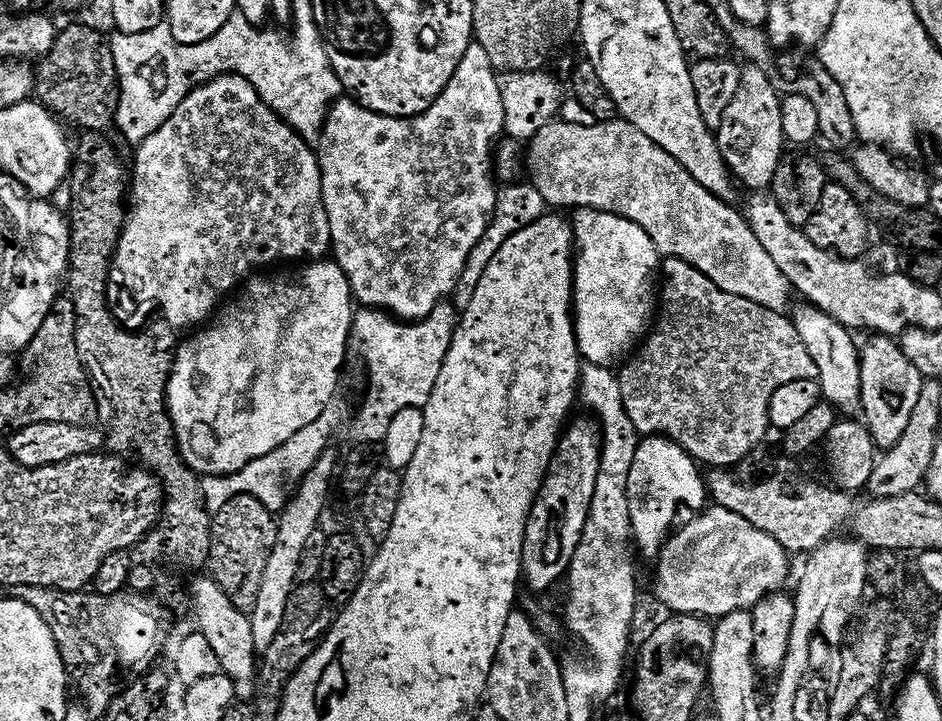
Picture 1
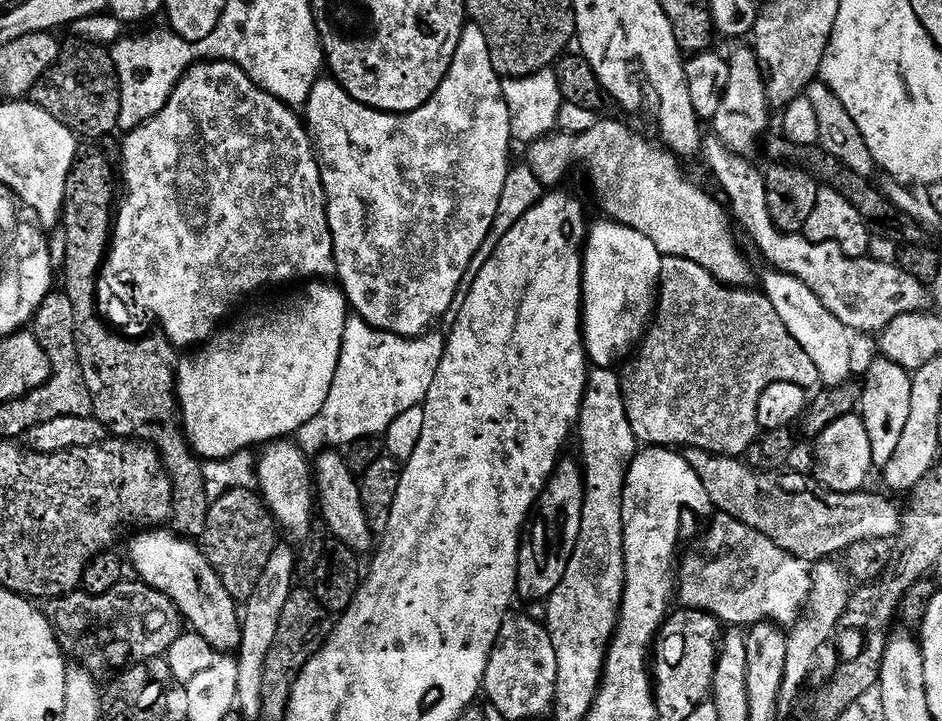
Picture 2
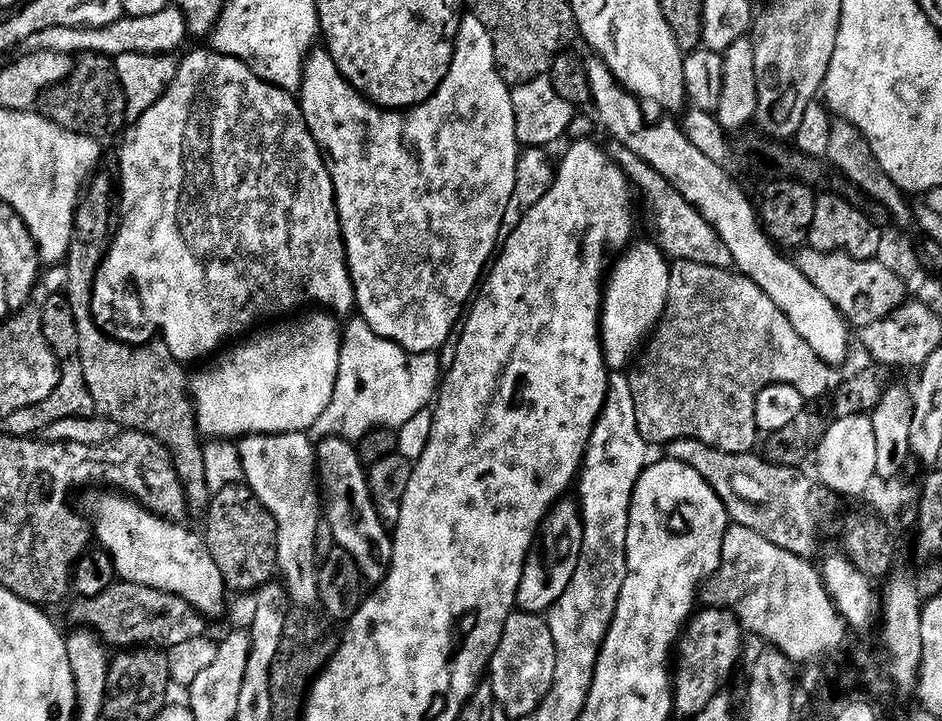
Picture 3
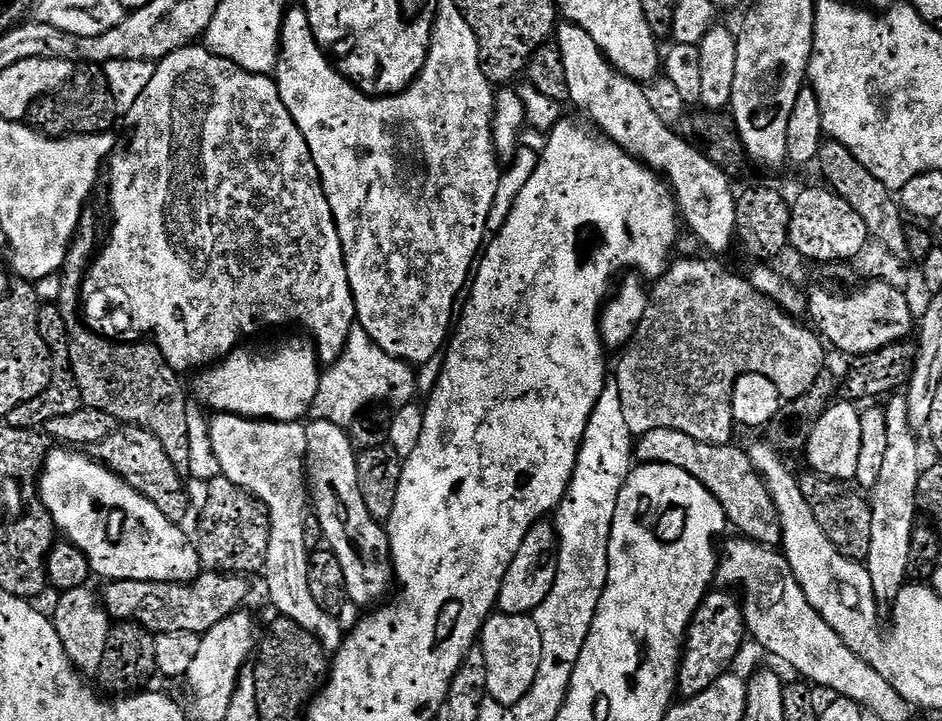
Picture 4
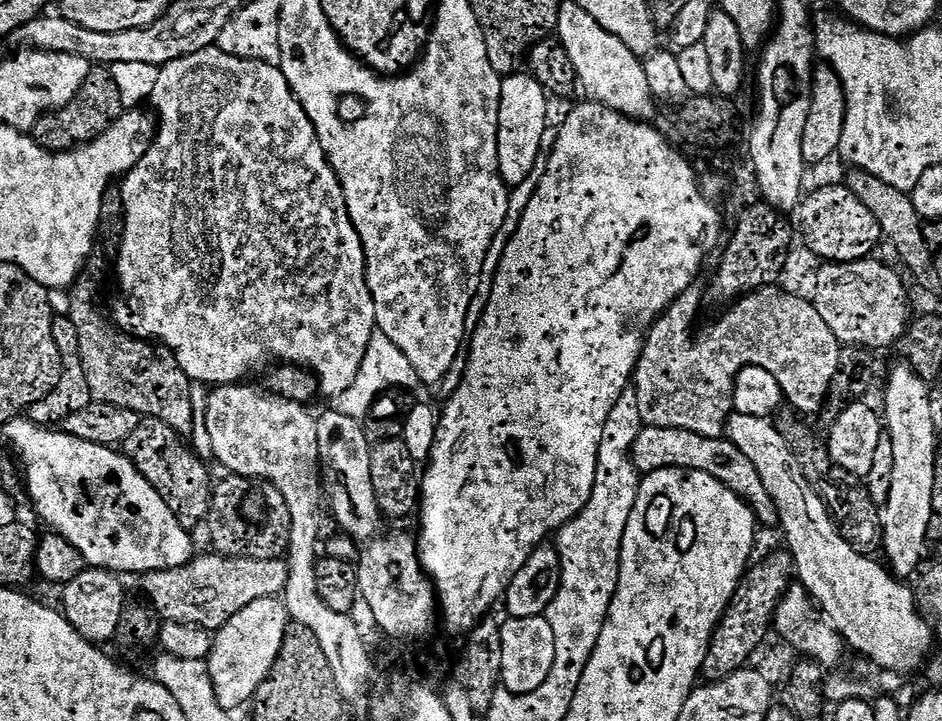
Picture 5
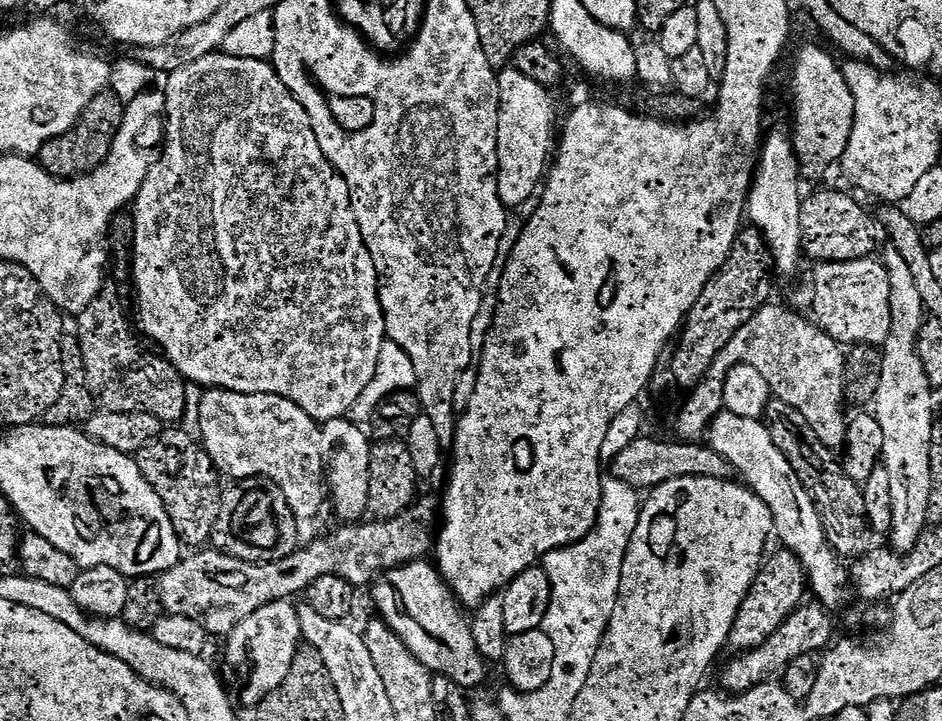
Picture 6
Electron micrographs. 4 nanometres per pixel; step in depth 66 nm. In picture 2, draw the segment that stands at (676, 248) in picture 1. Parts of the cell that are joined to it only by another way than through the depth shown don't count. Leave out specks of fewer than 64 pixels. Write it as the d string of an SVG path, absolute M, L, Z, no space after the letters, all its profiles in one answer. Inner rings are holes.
M600 120L573 136L562 130L544 136L529 143L526 150L526 164L545 189L563 185L560 183L567 178L572 164L581 164L592 179L592 188L607 219L638 230L638 234L646 234L663 257L698 262L698 266L715 280L733 288L751 285L752 268L732 233L734 224L725 205L723 208L710 193L703 192L694 181L688 180L675 155L655 148L634 129L616 120Z

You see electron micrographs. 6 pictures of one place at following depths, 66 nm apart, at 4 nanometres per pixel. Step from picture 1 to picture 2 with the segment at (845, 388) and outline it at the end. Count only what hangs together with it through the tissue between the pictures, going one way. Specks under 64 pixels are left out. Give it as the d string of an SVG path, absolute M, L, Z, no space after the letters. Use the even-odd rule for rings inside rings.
M768 270L765 274L762 290L774 310L778 313L778 318L782 319L790 334L793 334L795 341L802 346L802 350L806 351L814 366L818 367L820 381L825 387L836 387L847 383L851 379L852 366L854 364L854 354L852 352L851 331L849 331L836 316L822 304L820 298L804 284L800 279L788 273L775 270Z

